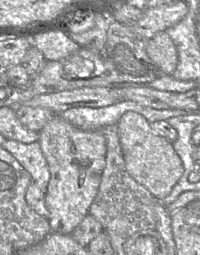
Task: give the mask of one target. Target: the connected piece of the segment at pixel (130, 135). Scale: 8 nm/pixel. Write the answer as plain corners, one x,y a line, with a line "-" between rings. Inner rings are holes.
127,111
121,116
117,129
127,172
157,200
167,197
183,174
183,164
173,143
157,135
151,123
134,111

